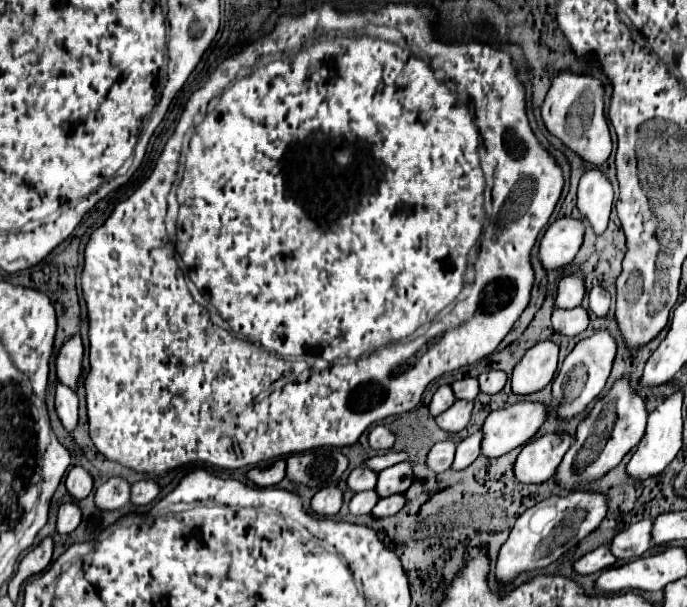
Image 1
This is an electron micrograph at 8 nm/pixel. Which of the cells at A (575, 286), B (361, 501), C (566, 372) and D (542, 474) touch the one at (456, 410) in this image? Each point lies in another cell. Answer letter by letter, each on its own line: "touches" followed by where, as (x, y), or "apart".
A: apart
B: apart
C: apart
D: apart

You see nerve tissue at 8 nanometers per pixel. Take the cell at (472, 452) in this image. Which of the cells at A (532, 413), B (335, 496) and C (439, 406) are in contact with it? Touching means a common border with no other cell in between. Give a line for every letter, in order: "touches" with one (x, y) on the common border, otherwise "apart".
A: touches (481, 441)
B: apart
C: apart

